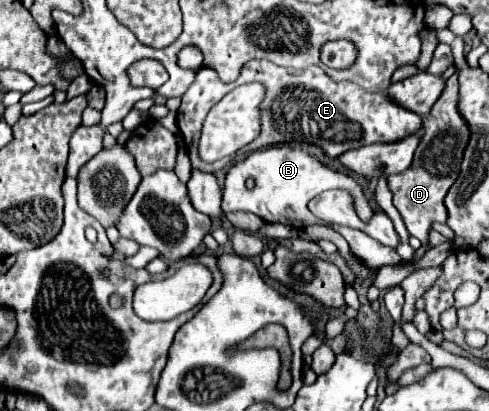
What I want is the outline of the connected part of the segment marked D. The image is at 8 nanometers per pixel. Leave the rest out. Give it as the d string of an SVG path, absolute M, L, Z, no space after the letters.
M454 72L442 90L442 96L434 102L430 114L422 116L422 138L414 152L414 160L410 168L398 176L388 178L388 188L394 196L394 206L402 214L402 220L412 236L416 236L422 246L428 246L428 235L432 222L446 222L448 210L444 206L444 196L458 178L462 152L470 138L470 130L466 130L466 122L456 108L458 98L458 72Z

